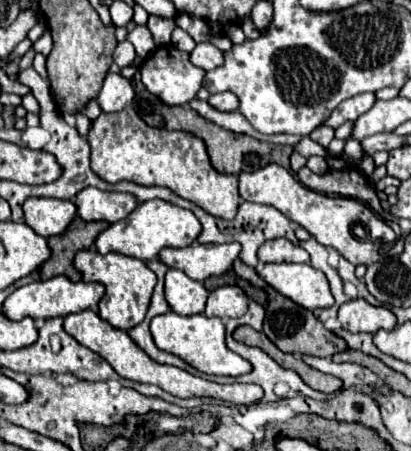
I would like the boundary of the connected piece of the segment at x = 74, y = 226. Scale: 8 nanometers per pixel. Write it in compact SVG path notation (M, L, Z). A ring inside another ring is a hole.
M74 218L70 228L58 236L48 238L48 246L52 256L38 268L40 280L48 280L54 276L66 276L72 282L78 282L82 276L72 266L74 254L78 250L88 250L94 246L96 236L106 228L106 222L84 222Z

